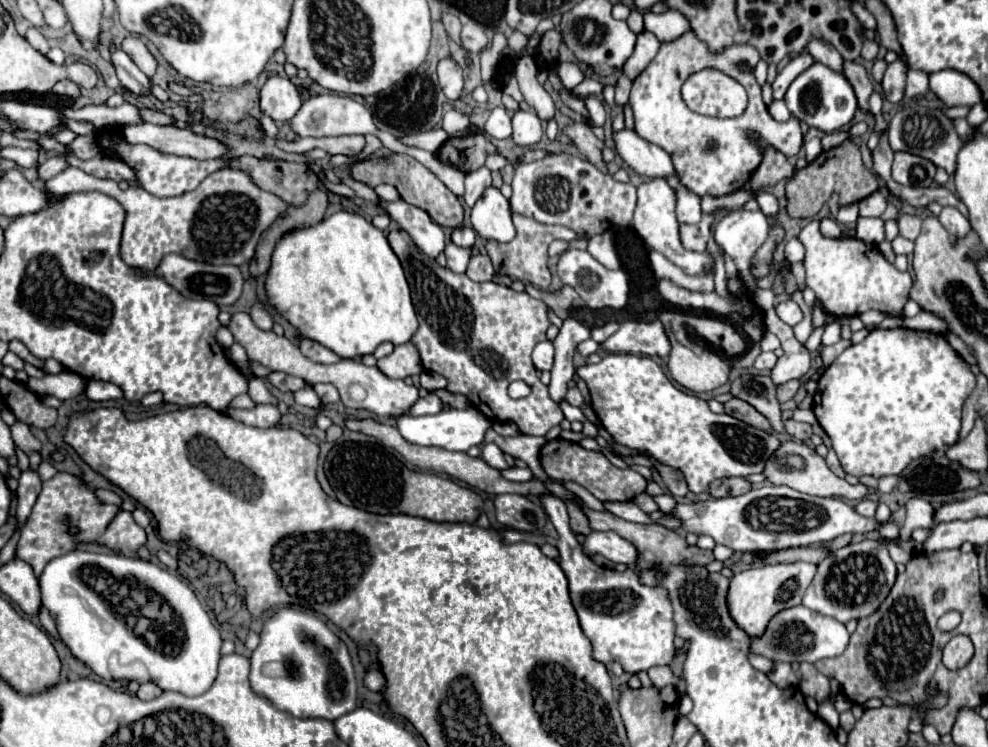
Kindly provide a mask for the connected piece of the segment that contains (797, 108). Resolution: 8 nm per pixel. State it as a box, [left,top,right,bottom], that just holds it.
[783,62,857,134]

